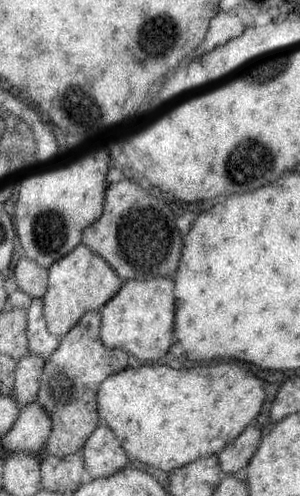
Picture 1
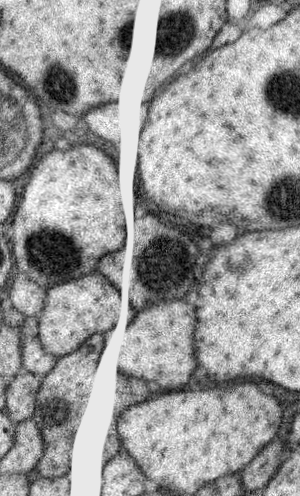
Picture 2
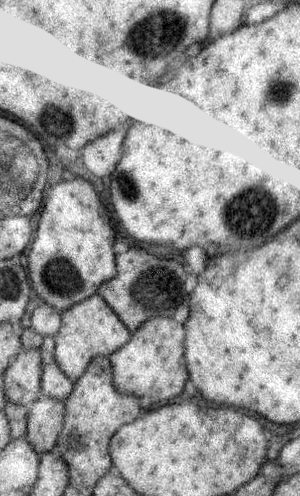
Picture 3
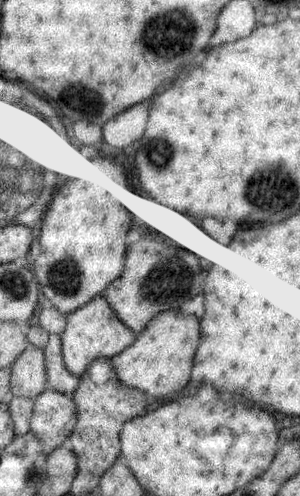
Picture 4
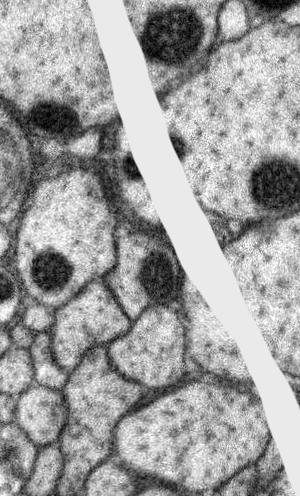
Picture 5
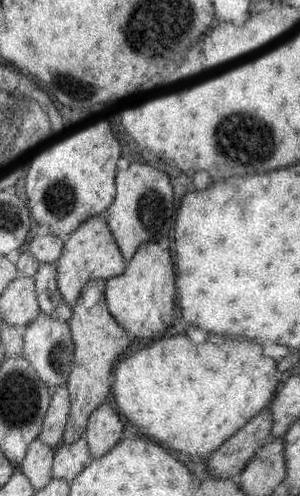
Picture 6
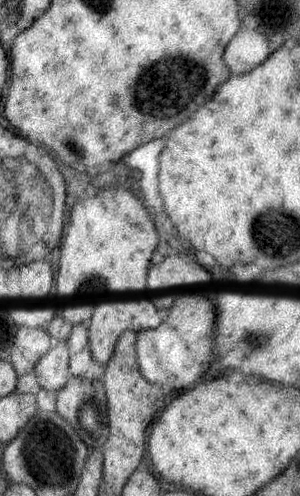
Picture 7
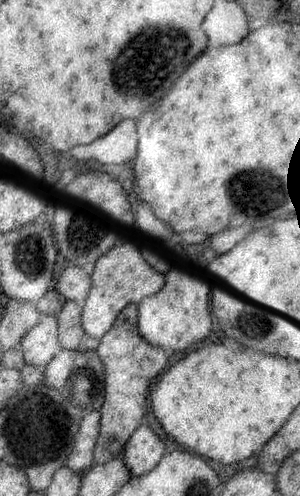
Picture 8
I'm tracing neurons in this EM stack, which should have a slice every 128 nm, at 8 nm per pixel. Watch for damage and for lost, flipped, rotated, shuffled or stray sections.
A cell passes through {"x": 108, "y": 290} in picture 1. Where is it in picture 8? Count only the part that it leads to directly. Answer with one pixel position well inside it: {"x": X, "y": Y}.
{"x": 119, "y": 280}

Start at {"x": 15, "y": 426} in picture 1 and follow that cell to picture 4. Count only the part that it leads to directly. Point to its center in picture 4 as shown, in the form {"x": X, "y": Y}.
{"x": 61, "y": 465}

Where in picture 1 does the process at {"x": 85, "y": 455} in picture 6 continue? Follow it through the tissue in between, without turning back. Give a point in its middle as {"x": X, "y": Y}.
{"x": 62, "y": 476}

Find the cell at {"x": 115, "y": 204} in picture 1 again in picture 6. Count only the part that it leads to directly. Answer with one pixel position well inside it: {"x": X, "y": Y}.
{"x": 144, "y": 204}

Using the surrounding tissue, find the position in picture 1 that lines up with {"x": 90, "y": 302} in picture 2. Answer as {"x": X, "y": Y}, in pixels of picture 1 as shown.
{"x": 85, "y": 273}

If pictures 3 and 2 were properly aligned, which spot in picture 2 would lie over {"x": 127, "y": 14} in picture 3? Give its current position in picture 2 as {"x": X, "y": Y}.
{"x": 121, "y": 10}

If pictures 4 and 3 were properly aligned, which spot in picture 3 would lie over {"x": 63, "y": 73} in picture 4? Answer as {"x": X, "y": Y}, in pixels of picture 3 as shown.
{"x": 40, "y": 99}

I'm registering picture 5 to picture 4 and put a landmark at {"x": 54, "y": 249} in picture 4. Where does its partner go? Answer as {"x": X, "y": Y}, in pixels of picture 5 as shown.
{"x": 31, "y": 250}

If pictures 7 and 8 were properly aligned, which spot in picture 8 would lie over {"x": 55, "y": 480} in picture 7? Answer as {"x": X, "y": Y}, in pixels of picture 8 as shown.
{"x": 42, "y": 455}

